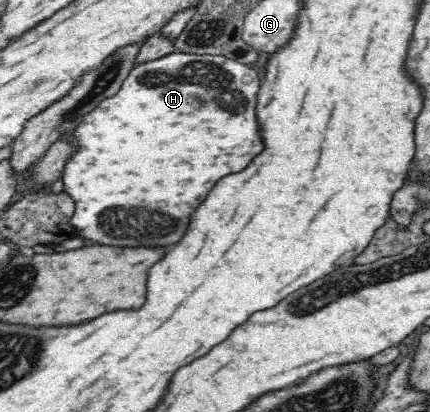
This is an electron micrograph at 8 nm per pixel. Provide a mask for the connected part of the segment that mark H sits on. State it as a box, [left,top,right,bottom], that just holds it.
[62,51,263,246]

